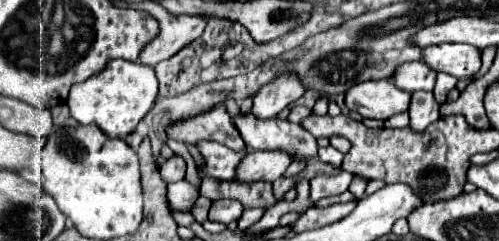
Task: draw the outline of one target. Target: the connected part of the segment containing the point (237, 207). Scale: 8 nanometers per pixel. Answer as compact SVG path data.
M220 199L216 202L212 202L212 208L210 208L210 220L216 220L216 222L222 222L222 224L230 224L234 220L238 220L244 212L244 206L236 200Z

